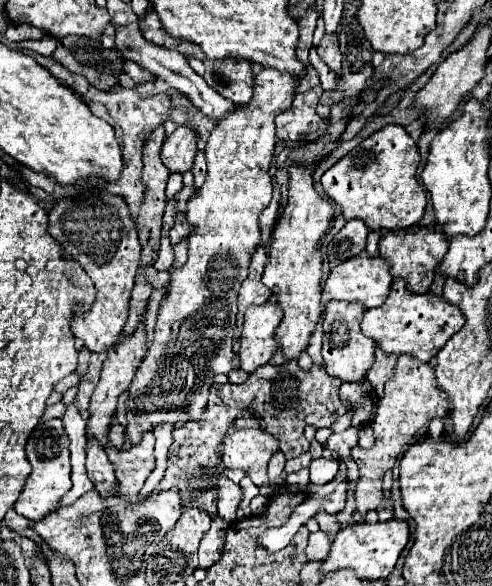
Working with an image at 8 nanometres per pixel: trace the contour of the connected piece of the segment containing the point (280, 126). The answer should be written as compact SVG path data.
M298 93L292 101L292 107L282 111L276 117L276 137L280 141L298 141L302 135L308 135L310 141L316 141L326 133L326 121L316 113L316 101L310 103L308 93Z

